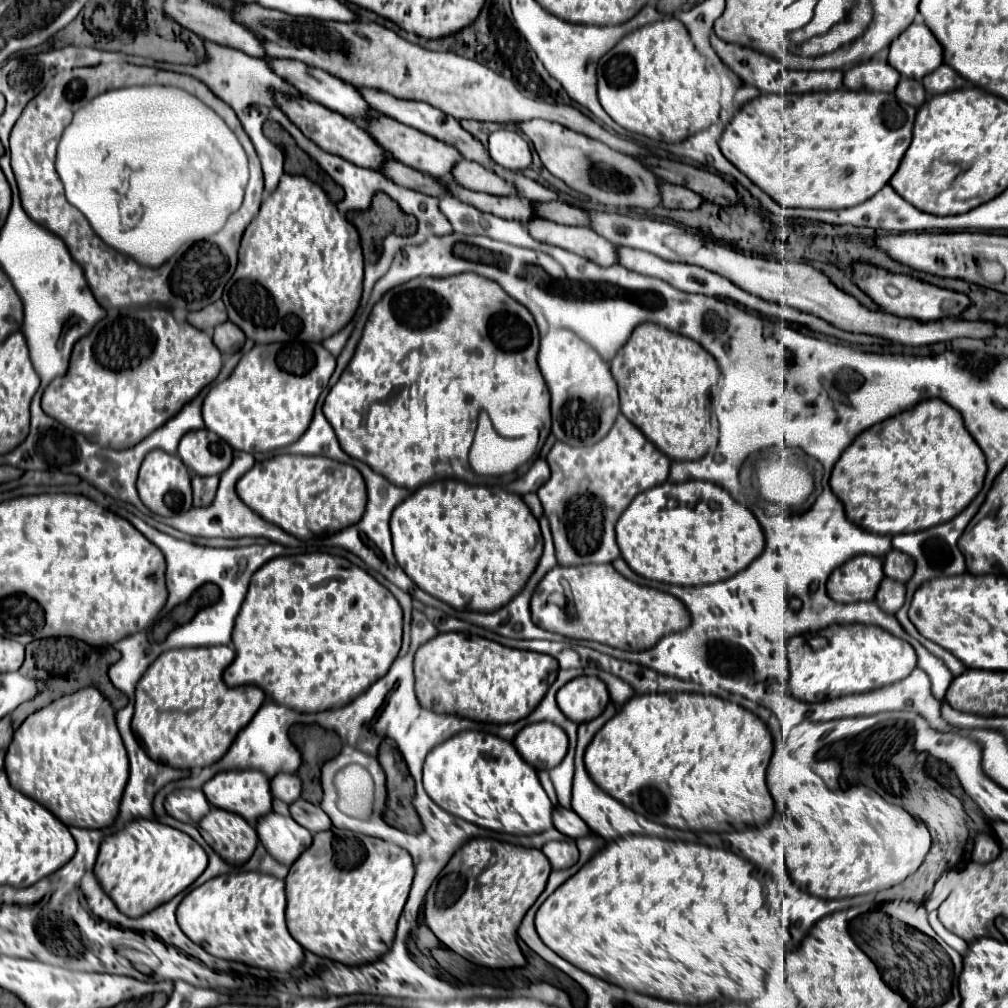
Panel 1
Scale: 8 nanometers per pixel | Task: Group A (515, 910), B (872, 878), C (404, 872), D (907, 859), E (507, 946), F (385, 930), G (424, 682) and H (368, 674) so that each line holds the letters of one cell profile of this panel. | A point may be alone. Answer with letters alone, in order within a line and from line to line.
A E
B D
C F
G
H

